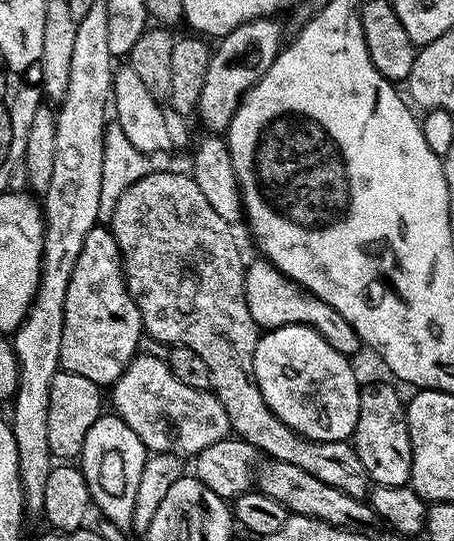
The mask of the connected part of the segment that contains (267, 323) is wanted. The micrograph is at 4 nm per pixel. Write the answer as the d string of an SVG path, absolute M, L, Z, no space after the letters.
M256 258L256 261L247 265L244 274L244 293L246 294L246 306L250 306L250 318L254 318L257 328L271 330L301 324L307 328L313 328L334 350L349 358L355 357L355 352L362 348L358 334L338 310L334 310L326 302L322 302L310 292L304 291L299 284L295 284L290 277L284 276L267 259Z

